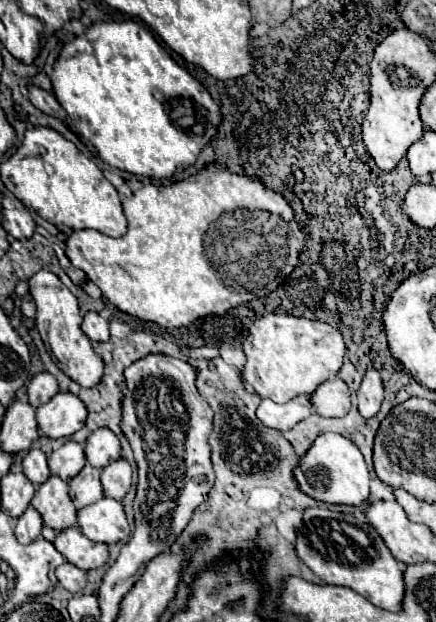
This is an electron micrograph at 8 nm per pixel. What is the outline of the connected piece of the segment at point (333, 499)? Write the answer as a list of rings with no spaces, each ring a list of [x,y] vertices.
[[[321,433],[307,453],[299,459],[297,467],[293,469],[293,479],[297,481],[297,489],[305,495],[309,495],[315,501],[329,503],[329,505],[363,505],[371,491],[371,475],[365,463],[363,453],[355,445],[353,439],[341,435],[341,433]]]

